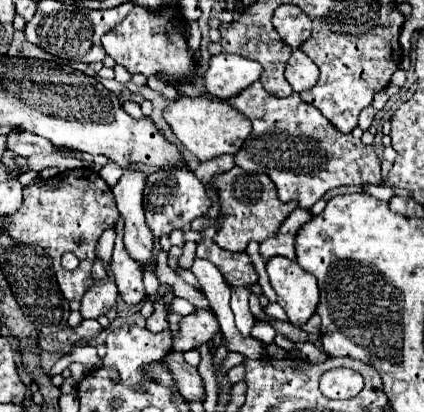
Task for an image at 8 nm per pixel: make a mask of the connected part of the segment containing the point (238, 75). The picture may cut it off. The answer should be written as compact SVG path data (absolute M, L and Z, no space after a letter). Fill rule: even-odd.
M216 54L210 58L210 64L204 72L204 86L208 94L220 100L230 100L254 84L260 74L262 66L256 60L240 54Z

